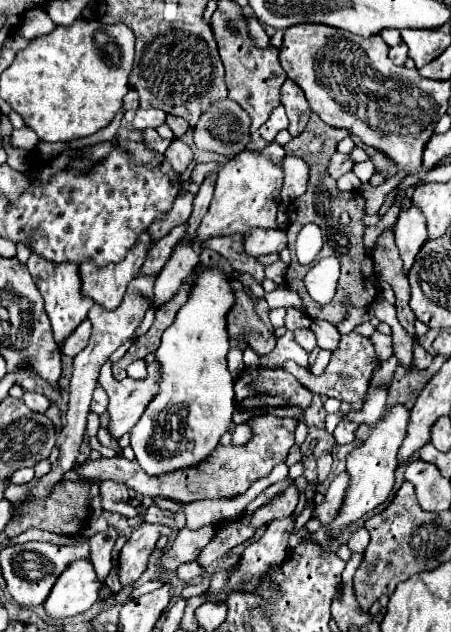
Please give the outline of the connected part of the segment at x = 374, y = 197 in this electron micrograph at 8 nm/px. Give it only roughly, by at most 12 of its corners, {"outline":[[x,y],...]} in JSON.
{"outline":[[396,173],[384,185],[362,185],[368,215],[380,211],[386,193],[402,181]]}

